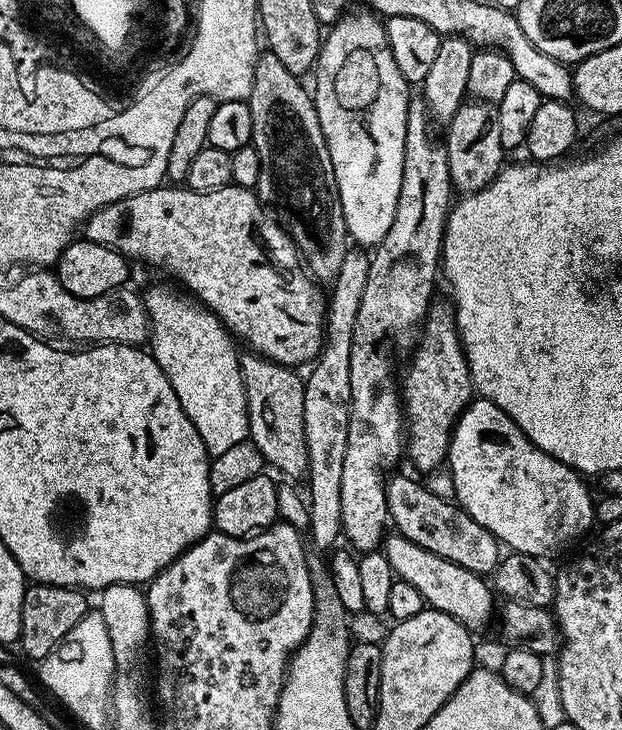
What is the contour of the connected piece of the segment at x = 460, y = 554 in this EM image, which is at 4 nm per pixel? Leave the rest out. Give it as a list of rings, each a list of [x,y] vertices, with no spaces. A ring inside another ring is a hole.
[[[389,475],[386,480],[386,502],[388,518],[399,535],[410,538],[427,552],[438,554],[458,566],[487,577],[495,572],[502,559],[502,545],[486,526],[478,526],[466,510],[457,506],[449,497],[439,496],[423,483],[408,476]]]

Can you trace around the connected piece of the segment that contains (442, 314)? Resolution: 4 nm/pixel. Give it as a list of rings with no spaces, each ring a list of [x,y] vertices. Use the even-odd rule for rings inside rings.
[[[436,302],[429,307],[428,315],[424,317],[422,331],[418,336],[418,343],[412,354],[412,361],[409,362],[404,376],[402,372],[402,407],[406,417],[406,456],[407,459],[412,459],[412,464],[418,471],[431,474],[447,461],[452,431],[456,429],[460,413],[474,399],[468,358],[464,354],[464,345],[460,342],[460,331],[456,328],[456,310],[451,303]]]

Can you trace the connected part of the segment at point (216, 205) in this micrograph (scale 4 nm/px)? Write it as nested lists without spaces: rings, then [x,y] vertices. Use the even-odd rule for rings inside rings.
[[[231,183],[222,190],[210,190],[209,192],[195,192],[186,186],[161,186],[151,188],[145,192],[139,192],[133,196],[122,198],[118,202],[110,202],[98,209],[92,217],[84,223],[82,229],[83,239],[93,240],[102,246],[110,246],[114,251],[122,253],[129,261],[141,260],[144,264],[153,264],[156,268],[165,268],[176,280],[181,280],[189,293],[196,292],[195,299],[209,312],[213,312],[225,329],[237,341],[245,340],[247,347],[255,352],[257,356],[264,356],[267,360],[273,360],[279,364],[289,366],[311,365],[319,356],[324,346],[326,337],[326,296],[320,293],[321,285],[306,271],[299,252],[296,251],[296,244],[291,236],[284,231],[283,223],[265,205],[260,203],[259,196],[250,188],[239,188],[237,184]]]

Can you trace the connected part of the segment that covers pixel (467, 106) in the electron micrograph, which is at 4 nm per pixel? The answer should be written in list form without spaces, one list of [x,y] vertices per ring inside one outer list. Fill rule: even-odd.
[[[469,99],[454,114],[445,132],[448,133],[442,136],[442,143],[450,166],[453,189],[460,194],[481,192],[506,164],[506,150],[502,146],[496,104],[487,100]]]

